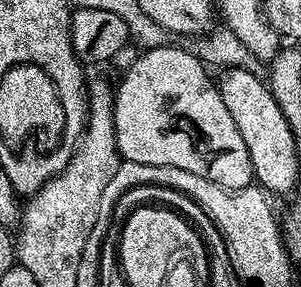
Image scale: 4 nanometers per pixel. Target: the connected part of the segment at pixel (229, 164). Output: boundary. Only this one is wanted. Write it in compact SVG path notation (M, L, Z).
M168 43L163 46L159 46L157 49L146 49L129 65L129 70L121 77L121 82L116 82L115 85L115 96L113 98L113 122L115 123L115 139L117 140L117 152L121 154L125 161L130 161L131 163L147 163L148 165L166 165L167 167L183 167L183 171L191 171L194 175L203 175L203 179L211 179L211 183L219 183L219 187L224 189L246 189L248 185L254 184L255 178L253 175L253 168L251 167L251 155L247 155L247 143L243 143L243 135L239 135L239 127L235 127L235 119L231 119L231 111L227 111L227 103L223 103L223 95L221 94L218 82L213 81L209 78L210 70L207 65L200 61L195 54L191 53L188 48L183 47L183 49L176 49L173 43Z

